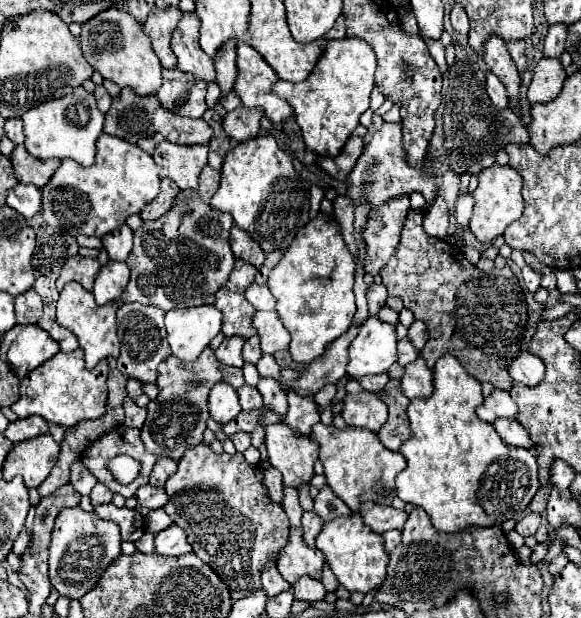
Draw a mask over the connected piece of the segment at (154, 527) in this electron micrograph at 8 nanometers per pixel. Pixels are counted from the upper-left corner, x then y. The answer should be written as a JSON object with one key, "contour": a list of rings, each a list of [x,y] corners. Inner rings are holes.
{"contour":[[[163,509],[149,511],[147,517],[145,517],[145,529],[149,533],[153,533],[153,535],[159,533],[159,531],[163,531],[165,527],[171,527],[171,525],[173,525],[173,521],[171,521],[171,517]]]}

